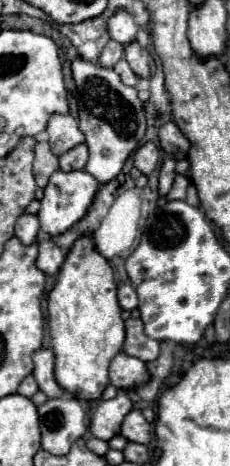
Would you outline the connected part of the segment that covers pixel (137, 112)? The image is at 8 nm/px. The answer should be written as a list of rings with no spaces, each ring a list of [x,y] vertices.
[[[76,59],[72,63],[72,75],[78,89],[80,131],[84,133],[90,151],[86,171],[102,185],[106,185],[122,171],[126,159],[140,145],[146,133],[144,107],[138,99],[138,91],[134,87],[124,85],[114,73],[114,69],[106,69],[100,63]]]

